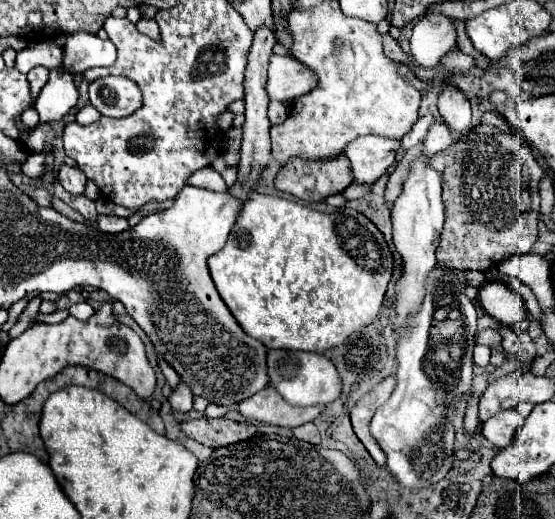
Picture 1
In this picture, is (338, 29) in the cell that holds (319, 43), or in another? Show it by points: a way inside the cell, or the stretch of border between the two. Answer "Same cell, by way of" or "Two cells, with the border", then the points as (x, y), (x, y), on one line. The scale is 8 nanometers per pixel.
Same cell, by way of (327, 32)

